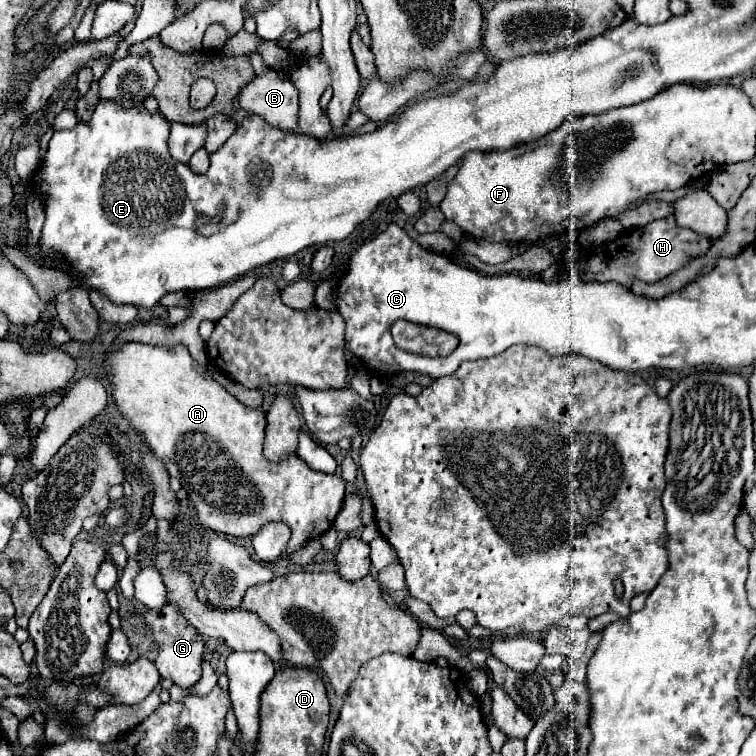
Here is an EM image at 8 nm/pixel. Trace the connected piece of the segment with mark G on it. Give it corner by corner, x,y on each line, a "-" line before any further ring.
136,602
134,610
136,610
136,614
140,614
144,618
146,626
150,628
152,640
158,646
158,656
156,656
154,664
156,664
160,676
170,678
180,688
194,686
202,676
202,660
204,660
204,650
206,650
206,642
204,642
202,634
196,632
196,628
192,628
174,606
148,608
148,606

